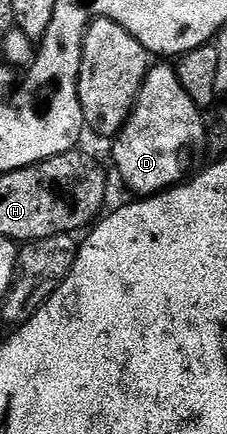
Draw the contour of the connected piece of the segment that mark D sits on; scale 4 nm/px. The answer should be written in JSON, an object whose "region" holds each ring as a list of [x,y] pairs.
{"region":[[[154,64],[147,69],[146,79],[142,81],[142,87],[138,93],[138,99],[134,102],[130,118],[118,131],[112,142],[114,166],[118,169],[123,184],[134,193],[131,194],[134,196],[160,194],[172,186],[187,181],[188,175],[195,169],[194,161],[197,160],[198,153],[201,155],[206,149],[207,123],[202,122],[203,111],[196,104],[192,104],[188,92],[184,92],[184,87],[180,85],[174,66],[162,65],[166,66]]]}

